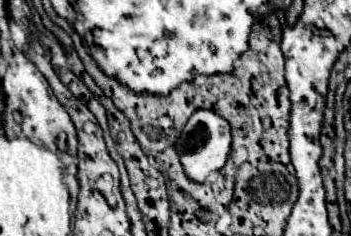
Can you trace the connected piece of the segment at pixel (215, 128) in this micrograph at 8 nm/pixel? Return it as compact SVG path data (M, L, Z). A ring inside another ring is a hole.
M196 110L190 116L188 124L184 126L184 130L176 142L184 172L194 182L204 182L210 176L210 172L222 170L222 166L226 164L228 154L230 154L230 144L232 144L230 124L212 110Z

